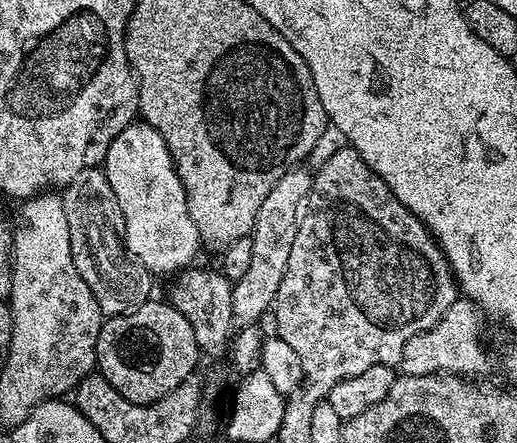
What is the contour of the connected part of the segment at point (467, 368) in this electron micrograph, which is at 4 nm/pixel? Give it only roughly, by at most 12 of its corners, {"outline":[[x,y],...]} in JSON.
{"outline":[[457,299],[406,343],[406,377],[488,369],[482,311]]}

